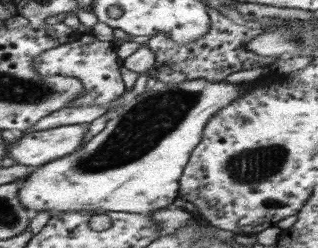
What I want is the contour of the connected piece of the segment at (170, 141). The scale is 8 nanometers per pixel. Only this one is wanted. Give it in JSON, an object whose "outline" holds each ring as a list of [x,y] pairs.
{"outline":[[[203,78],[189,79],[179,83],[157,82],[142,94],[128,97],[121,108],[115,112],[107,127],[92,137],[80,150],[61,157],[35,171],[20,184],[21,204],[31,213],[45,210],[51,216],[64,211],[90,211],[112,213],[127,212],[149,214],[155,209],[165,209],[179,195],[179,179],[191,157],[193,149],[204,135],[204,127],[209,117],[221,107],[229,104],[239,94],[245,94],[249,82],[225,83]]]}

